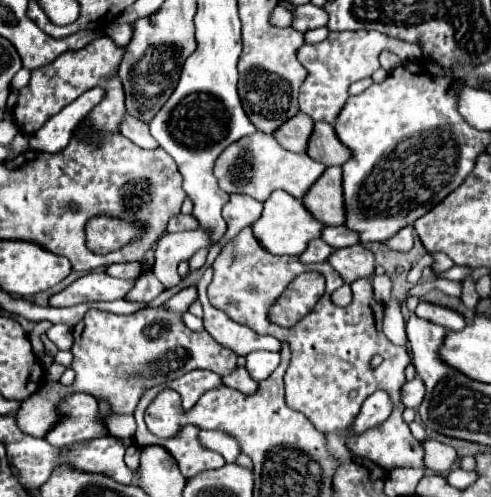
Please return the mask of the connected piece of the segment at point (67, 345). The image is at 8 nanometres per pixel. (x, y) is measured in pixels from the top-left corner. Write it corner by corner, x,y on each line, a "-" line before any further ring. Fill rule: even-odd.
56,324
52,326
48,332
48,338
60,348
60,350
70,350
74,344
74,336
72,336
72,328
64,326
64,324

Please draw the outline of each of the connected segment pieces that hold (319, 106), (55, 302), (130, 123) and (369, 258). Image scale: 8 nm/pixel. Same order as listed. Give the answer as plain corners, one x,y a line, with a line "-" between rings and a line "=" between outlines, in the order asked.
358,30
358,32
330,32
328,38
320,44
304,44
298,50
300,64
308,70
308,78
300,88
300,110
308,114
312,120
334,124
342,106
348,100
348,88
352,82
372,76
378,68
378,54
382,50
392,50
400,56
400,60
420,58
420,46
398,42
396,38
384,36
374,30
=
88,272
86,276
78,278
68,288
64,288
62,292
54,294
50,298
50,306
74,306
94,300
118,300
132,286
134,280
112,278
106,272
=
130,116
124,118
124,122
122,122
122,126
120,126
120,132
122,132
128,140
132,140
136,146
140,146
140,148
148,148
148,150
158,148
158,142
150,136
148,124
144,124
144,122
134,122
134,118
130,118
=
362,244
358,246
348,246
336,250
328,262
334,266
334,270
342,276
346,284
358,280
358,278
372,278
374,276
374,252
364,248

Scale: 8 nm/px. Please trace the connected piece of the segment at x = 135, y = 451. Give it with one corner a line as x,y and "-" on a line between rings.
135,445
127,448
124,461
131,470
135,471
139,467
140,463
140,449

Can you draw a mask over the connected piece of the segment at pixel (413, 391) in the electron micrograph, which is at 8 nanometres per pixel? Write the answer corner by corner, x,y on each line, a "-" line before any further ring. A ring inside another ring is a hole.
414,378
412,382
406,382
402,386
402,404
408,406
408,408
418,408
420,402
424,398
424,386
422,386
422,380
420,378

